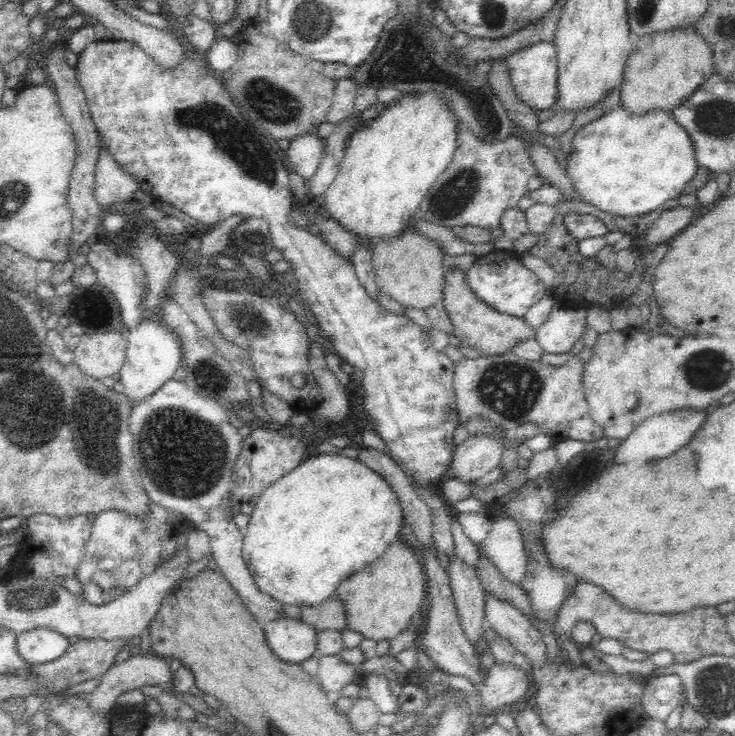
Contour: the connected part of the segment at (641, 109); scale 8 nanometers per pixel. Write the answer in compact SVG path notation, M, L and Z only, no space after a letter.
M694 27L636 38L620 86L622 108L637 118L654 110L672 114L674 108L684 104L714 73L712 60L710 45L694 31Z

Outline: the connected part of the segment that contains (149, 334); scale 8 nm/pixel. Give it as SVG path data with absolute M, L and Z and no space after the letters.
M158 313L151 314L134 328L126 331L125 336L127 346L120 380L124 385L125 395L130 400L142 400L150 396L154 390L158 390L158 386L170 380L177 369L183 366L182 351L179 340L161 321Z

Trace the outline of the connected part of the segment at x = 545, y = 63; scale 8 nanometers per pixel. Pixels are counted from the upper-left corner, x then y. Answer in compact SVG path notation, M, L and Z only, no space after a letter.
M536 42L504 57L515 94L535 112L551 108L558 97L557 50L553 42Z

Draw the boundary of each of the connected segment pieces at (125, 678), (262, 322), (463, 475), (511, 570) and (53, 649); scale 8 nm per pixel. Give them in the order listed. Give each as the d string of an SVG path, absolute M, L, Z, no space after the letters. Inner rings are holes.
M136 655L111 667L100 677L100 684L89 694L89 706L94 714L106 714L117 707L117 700L132 689L139 689L142 685L160 686L168 690L172 682L173 673L170 671L169 658L156 655Z
M202 287L201 297L222 336L248 350L261 386L285 400L297 413L312 412L319 407L322 391L309 365L310 338L296 316L286 309L286 304L283 306L282 299L246 292L244 288L234 291L209 287ZM298 373L306 378L302 387L291 383L291 378Z
M482 433L469 435L455 447L450 464L452 476L472 485L498 466L502 453L502 441L496 437Z
M512 518L493 519L492 528L481 548L510 584L520 585L527 576L529 555L526 542Z
M36 628L16 638L16 651L24 661L39 665L60 658L69 648L69 642L58 632L48 628Z

